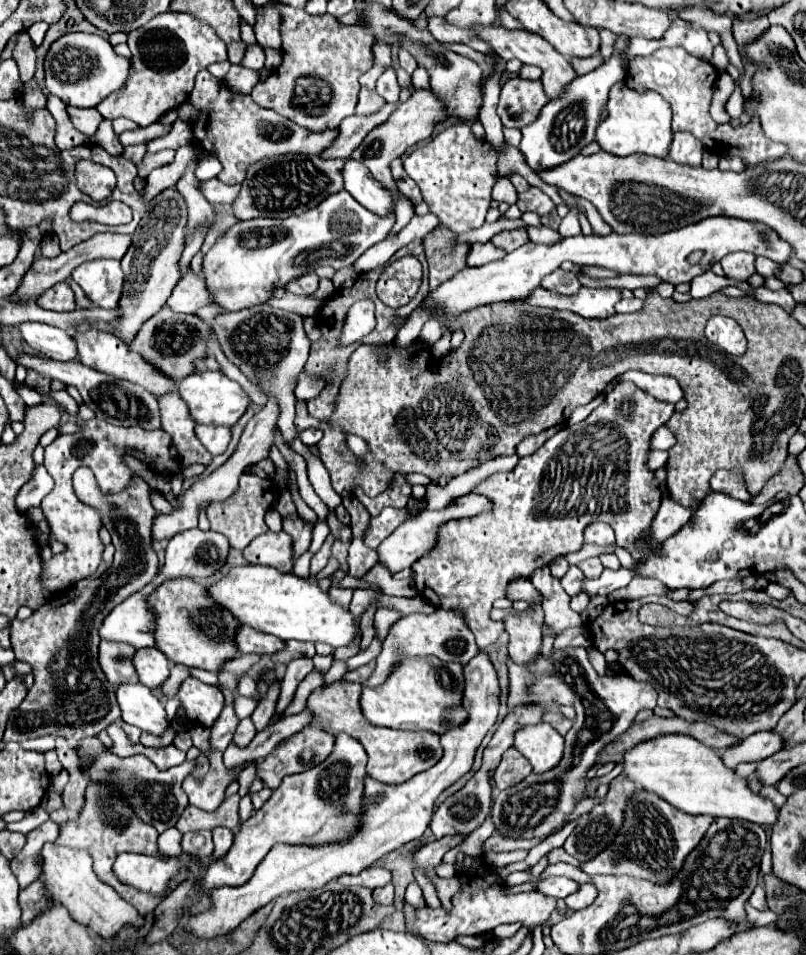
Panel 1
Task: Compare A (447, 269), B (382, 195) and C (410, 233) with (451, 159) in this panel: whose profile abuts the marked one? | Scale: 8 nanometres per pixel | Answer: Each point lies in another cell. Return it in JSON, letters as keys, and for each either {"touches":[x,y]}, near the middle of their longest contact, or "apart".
{"A":{"touches":[448,229]},"B":"apart","C":{"touches":[436,216]}}

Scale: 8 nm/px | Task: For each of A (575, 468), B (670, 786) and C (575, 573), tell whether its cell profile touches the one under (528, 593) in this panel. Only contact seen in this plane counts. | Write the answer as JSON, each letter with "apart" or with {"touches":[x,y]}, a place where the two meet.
{"A":{"touches":[515,580]},"B":"apart","C":"apart"}

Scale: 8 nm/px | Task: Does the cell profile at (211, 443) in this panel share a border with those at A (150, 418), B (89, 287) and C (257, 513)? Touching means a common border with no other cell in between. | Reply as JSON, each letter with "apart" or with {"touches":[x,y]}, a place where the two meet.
{"A":"apart","B":"apart","C":"apart"}

